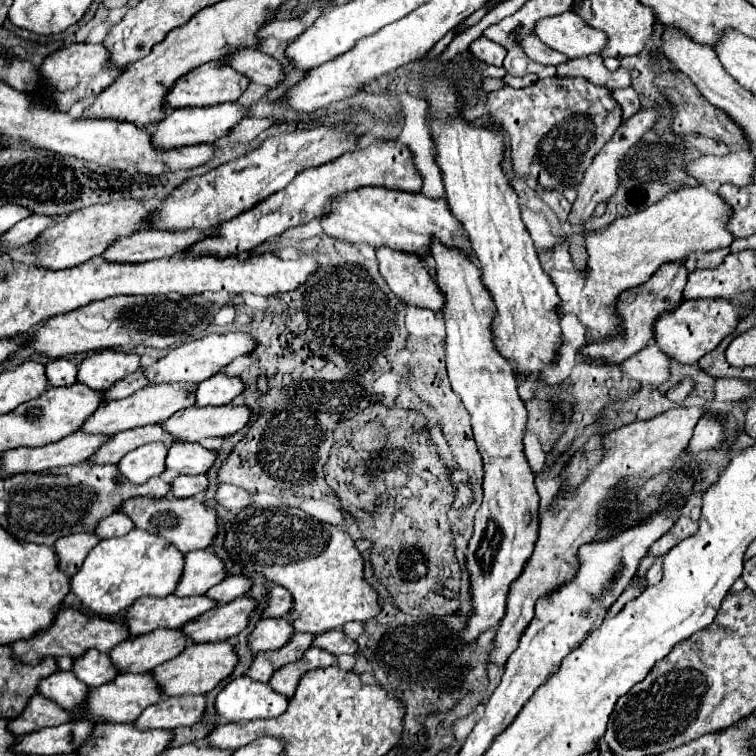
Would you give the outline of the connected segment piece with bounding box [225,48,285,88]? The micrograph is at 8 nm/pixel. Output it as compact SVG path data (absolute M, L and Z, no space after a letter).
M239 50L239 52L233 52L225 58L237 72L245 74L251 78L251 82L257 82L257 84L263 84L267 88L277 88L277 84L281 84L285 80L285 72L283 72L283 66L263 54L261 50Z

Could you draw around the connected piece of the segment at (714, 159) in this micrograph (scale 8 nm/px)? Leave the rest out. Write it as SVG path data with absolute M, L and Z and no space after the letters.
M737 150L729 152L725 156L699 156L697 160L689 162L685 166L685 172L705 182L719 182L719 184L749 184L753 182L755 172L755 156L749 150Z

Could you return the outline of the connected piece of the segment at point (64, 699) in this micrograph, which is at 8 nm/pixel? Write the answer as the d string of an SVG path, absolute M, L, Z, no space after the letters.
M55 672L53 676L41 680L39 694L43 694L49 700L55 700L59 706L73 714L87 718L87 714L83 712L83 704L87 700L89 686L77 680L73 672Z

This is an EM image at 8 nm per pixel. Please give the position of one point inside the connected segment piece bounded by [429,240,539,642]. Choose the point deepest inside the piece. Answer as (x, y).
(505, 529)

